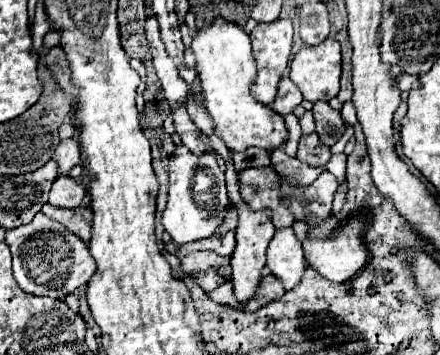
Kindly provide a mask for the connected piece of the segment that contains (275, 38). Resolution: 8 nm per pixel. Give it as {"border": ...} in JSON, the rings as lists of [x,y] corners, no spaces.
{"border":[[[279,18],[279,22],[257,24],[249,36],[257,60],[257,82],[253,86],[253,94],[259,102],[271,104],[289,62],[293,26],[289,20]]]}

